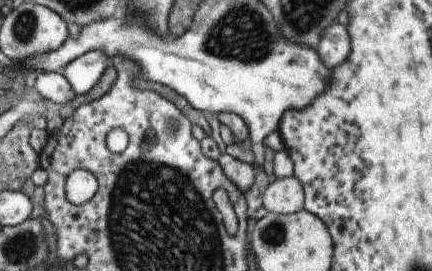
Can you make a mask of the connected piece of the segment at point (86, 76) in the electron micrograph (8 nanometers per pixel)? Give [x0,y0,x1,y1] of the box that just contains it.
[60,49,110,94]

